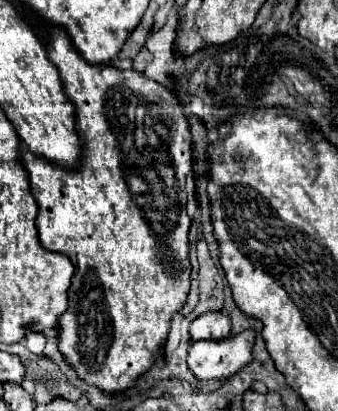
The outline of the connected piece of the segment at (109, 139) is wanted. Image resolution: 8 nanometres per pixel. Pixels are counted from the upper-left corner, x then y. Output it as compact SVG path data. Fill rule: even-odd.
M41 23L39 31L45 35L45 41L47 41L45 43L47 45L47 57L57 67L59 77L63 81L63 89L65 89L67 97L71 99L71 103L75 105L75 129L77 129L79 137L83 139L83 153L81 153L81 159L75 167L61 167L61 165L45 159L45 157L39 157L31 151L19 151L19 161L21 161L23 169L29 173L31 193L33 193L37 207L39 207L37 231L39 231L41 245L49 251L57 251L57 253L67 255L75 265L75 273L73 273L71 287L69 287L69 309L59 317L59 329L61 329L59 331L59 351L69 359L69 363L75 367L75 371L79 373L81 379L101 387L105 393L115 393L115 391L123 391L123 389L133 387L135 379L141 373L149 371L149 367L155 361L157 349L167 339L171 315L181 309L181 305L185 303L187 293L189 293L191 263L189 263L189 239L187 239L187 235L189 235L191 221L189 221L187 211L185 211L185 205L187 205L185 175L193 169L191 129L189 129L187 117L183 115L183 109L181 109L177 97L165 85L151 81L145 75L129 69L127 71L127 89L125 89L125 71L115 69L115 67L85 63L85 59L81 59L81 55L77 55L77 49L73 47L65 29L61 29L61 27L47 27L45 29L45 23Z

